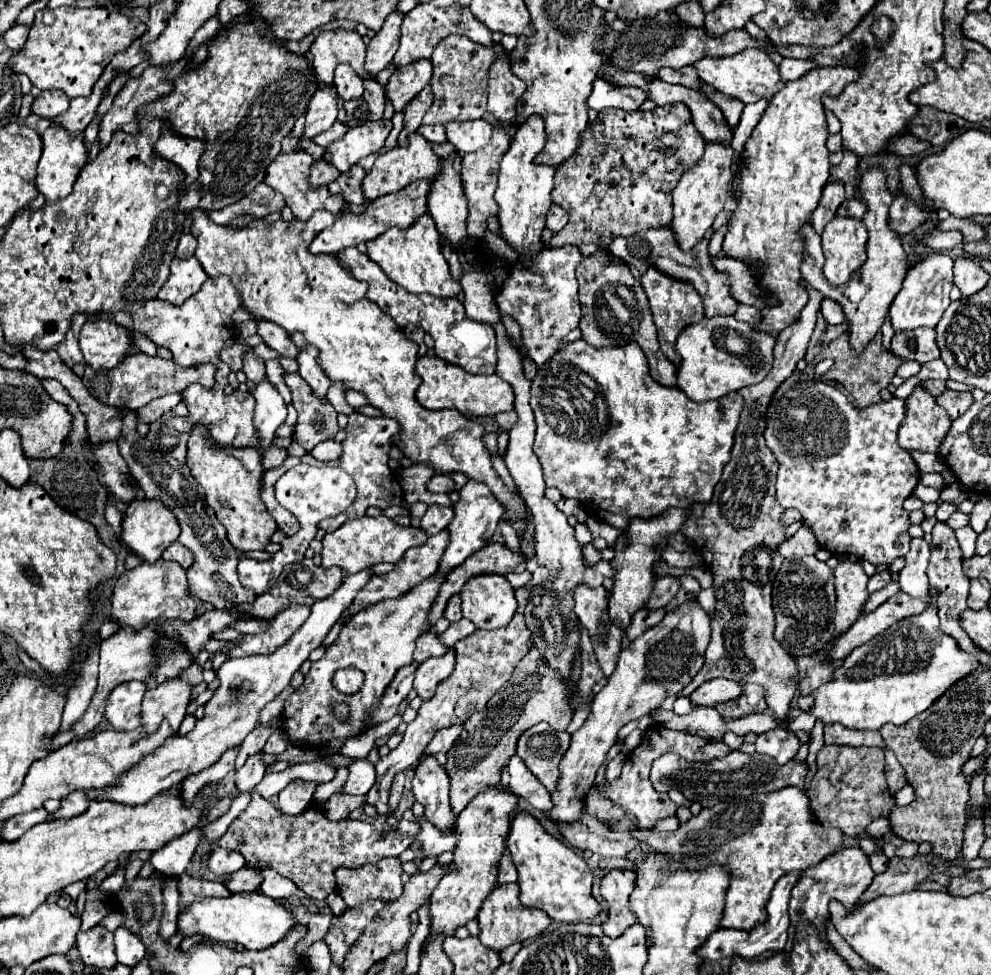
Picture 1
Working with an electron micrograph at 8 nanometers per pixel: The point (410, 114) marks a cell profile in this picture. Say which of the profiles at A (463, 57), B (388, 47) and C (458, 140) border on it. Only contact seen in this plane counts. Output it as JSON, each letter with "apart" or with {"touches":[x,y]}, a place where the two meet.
{"A":{"touches":[431,104]},"B":"apart","C":"apart"}

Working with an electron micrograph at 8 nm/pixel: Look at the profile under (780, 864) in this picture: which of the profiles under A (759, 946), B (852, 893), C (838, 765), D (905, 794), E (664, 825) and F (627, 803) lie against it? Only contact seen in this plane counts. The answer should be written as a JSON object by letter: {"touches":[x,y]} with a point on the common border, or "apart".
{"A":{"touches":[764,907]},"B":{"touches":[821,859]},"C":{"touches":[830,826]},"D":"apart","E":{"touches":[660,831]},"F":{"touches":[640,829]}}

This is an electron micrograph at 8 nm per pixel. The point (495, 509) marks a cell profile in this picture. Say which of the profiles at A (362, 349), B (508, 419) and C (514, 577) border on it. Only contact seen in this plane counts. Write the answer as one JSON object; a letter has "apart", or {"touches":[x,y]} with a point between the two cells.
{"A":{"touches":[491,493]},"B":"apart","C":"apart"}

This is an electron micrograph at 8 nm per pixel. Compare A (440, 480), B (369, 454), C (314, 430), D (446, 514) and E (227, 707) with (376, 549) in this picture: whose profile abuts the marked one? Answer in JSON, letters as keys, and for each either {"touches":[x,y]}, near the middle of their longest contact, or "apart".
{"A":"apart","B":{"touches":[345,521]},"C":"apart","D":{"touches":[424,532]},"E":{"touches":[357,570]}}

